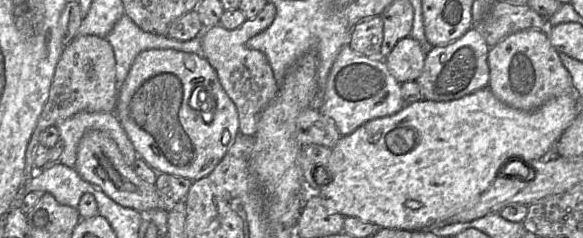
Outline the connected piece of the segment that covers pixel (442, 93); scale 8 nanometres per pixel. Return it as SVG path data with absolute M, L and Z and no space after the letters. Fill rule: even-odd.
M474 26L456 41L444 46L433 47L426 55L422 74L416 79L423 100L456 100L487 87L490 79L488 64L490 48L484 37ZM441 54L447 56L446 62L440 60Z

